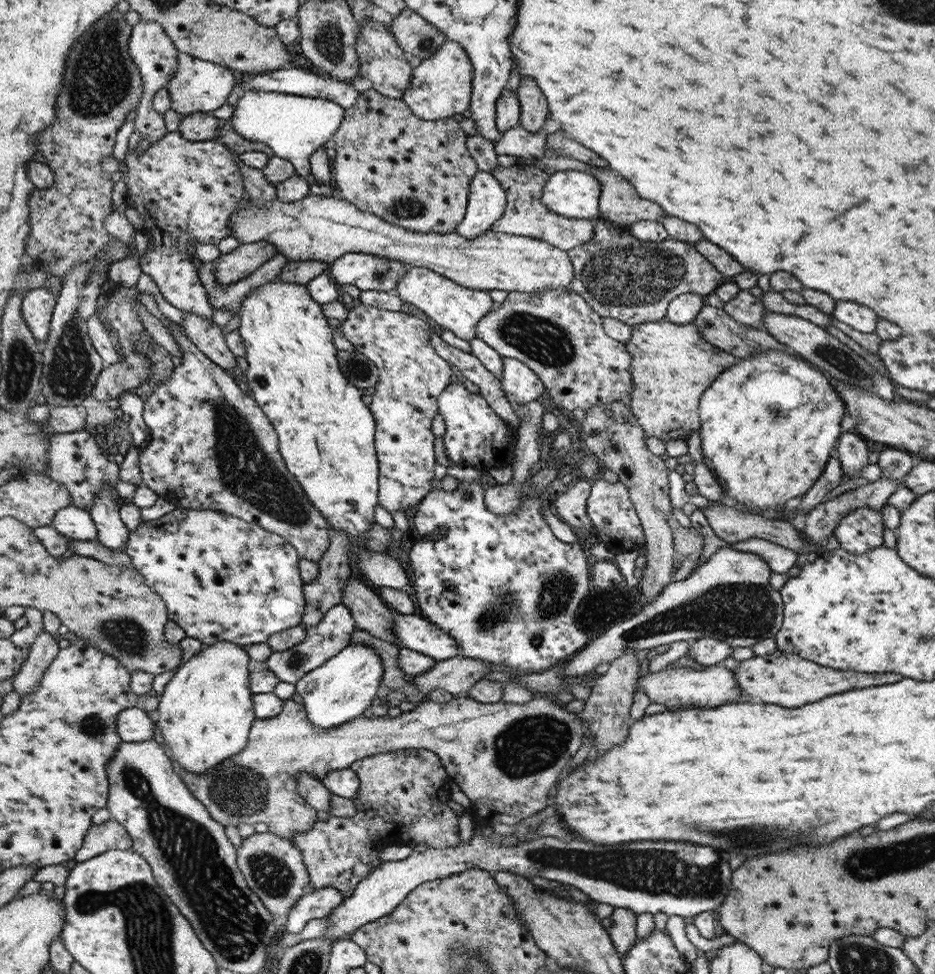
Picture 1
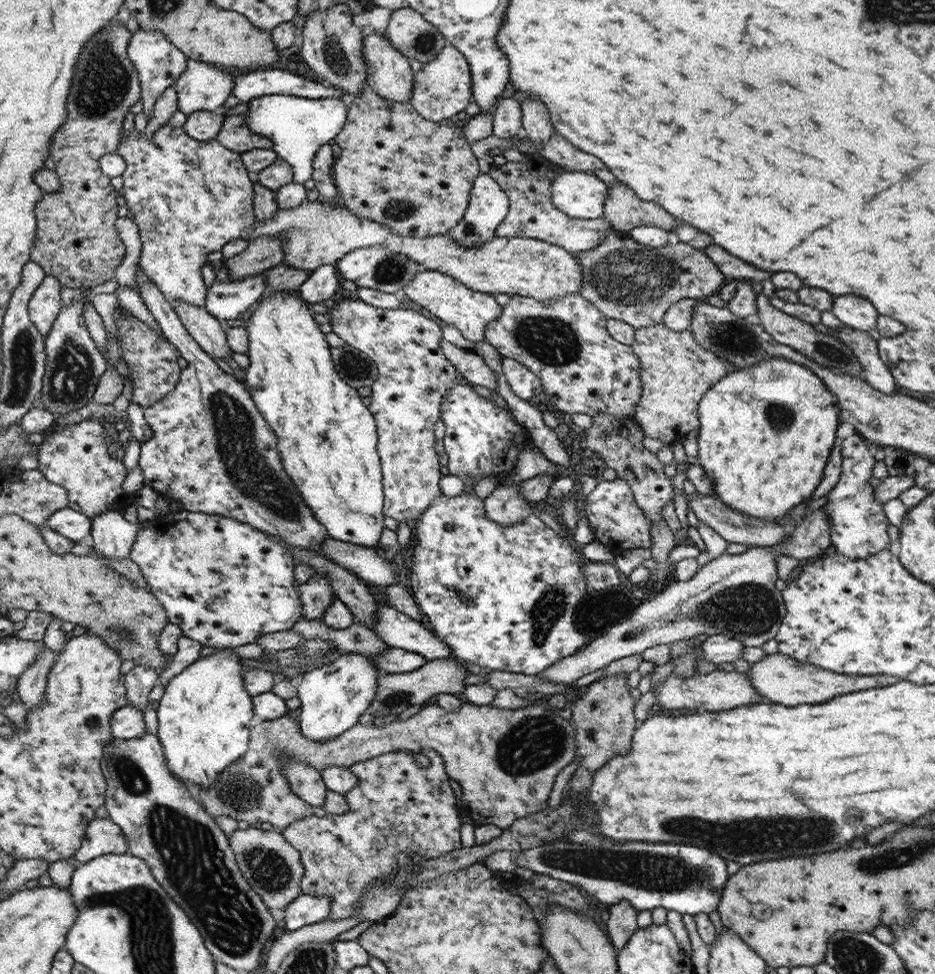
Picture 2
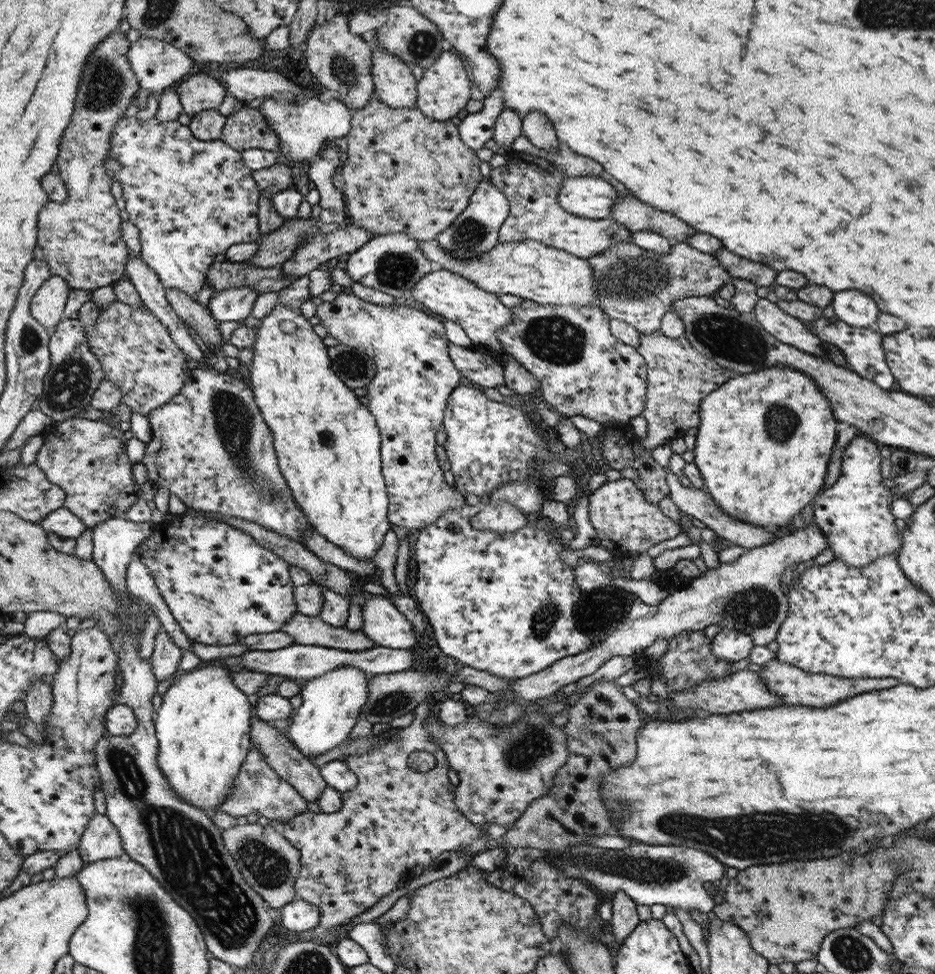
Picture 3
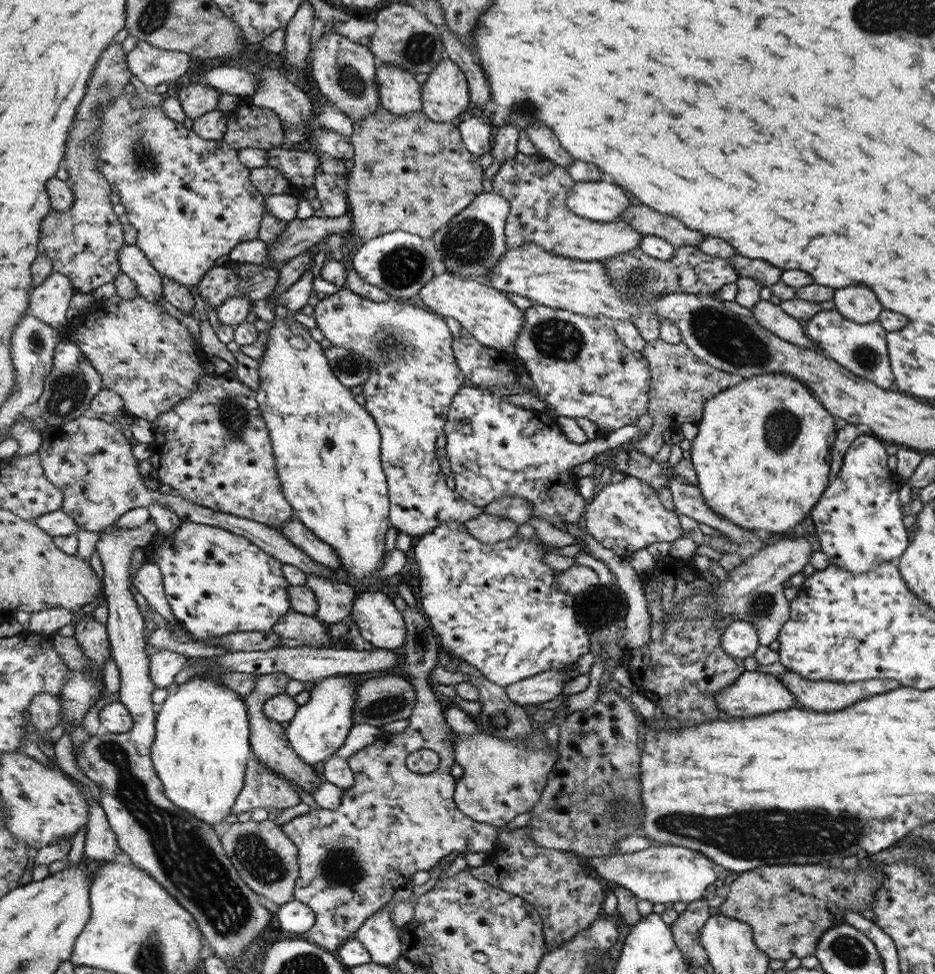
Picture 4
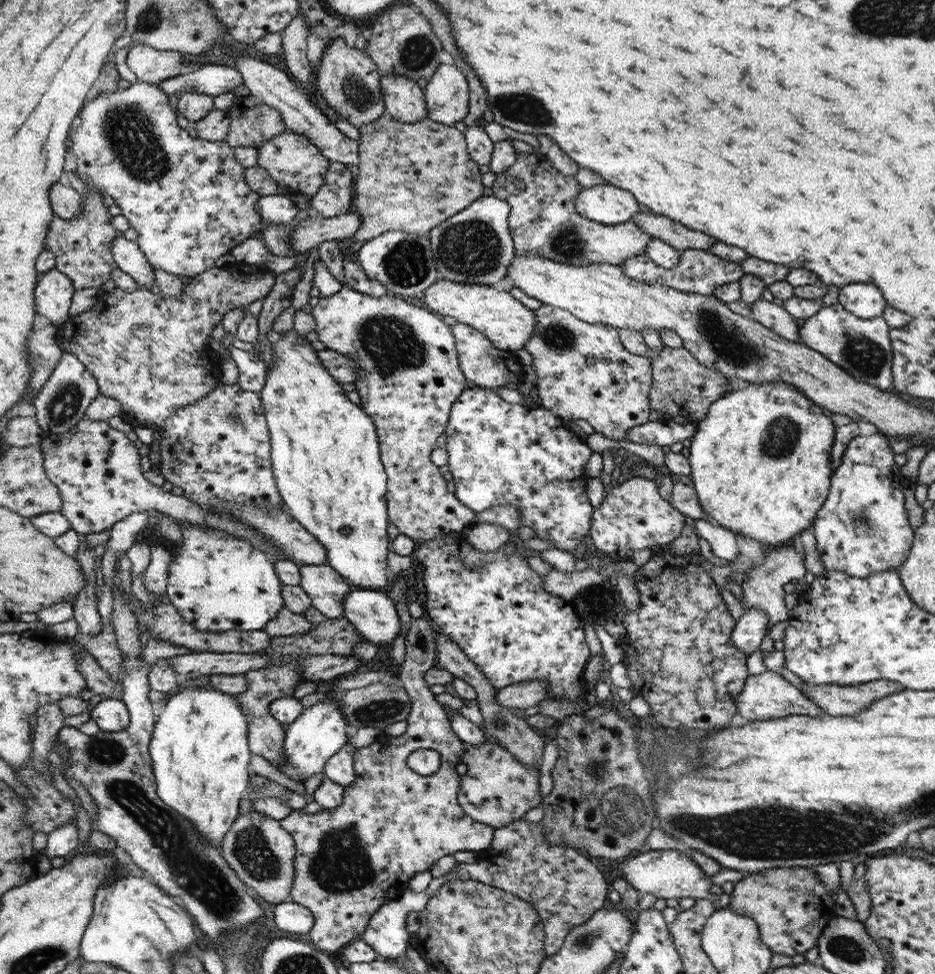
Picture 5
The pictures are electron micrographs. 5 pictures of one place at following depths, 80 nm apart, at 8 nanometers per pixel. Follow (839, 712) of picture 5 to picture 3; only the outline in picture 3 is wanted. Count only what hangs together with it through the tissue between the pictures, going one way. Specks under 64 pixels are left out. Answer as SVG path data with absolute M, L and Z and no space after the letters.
M777 658L769 660L762 666L764 670L758 673L761 679L768 685L769 689L776 693L783 704L797 707L798 705L809 706L810 708L828 708L839 702L843 702L852 696L865 694L866 692L886 690L898 686L899 680L896 678L841 678L840 676L830 676L821 672L806 672L794 664L786 664Z

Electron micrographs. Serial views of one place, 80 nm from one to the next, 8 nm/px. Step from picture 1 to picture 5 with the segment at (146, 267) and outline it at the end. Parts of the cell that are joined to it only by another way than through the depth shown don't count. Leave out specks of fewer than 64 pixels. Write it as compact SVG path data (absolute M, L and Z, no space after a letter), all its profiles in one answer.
M136 81L125 89L112 91L102 91L90 99L82 111L80 127L74 132L70 132L70 150L76 155L76 169L74 170L78 178L83 179L85 184L99 188L104 195L114 198L116 206L120 208L122 216L130 223L130 227L138 231L136 243L141 248L144 256L154 269L165 270L182 278L189 276L196 278L201 272L206 272L215 266L216 260L224 254L230 253L243 240L249 239L250 235L262 228L261 216L257 211L257 202L261 198L260 194L254 192L245 180L245 169L236 158L233 146L224 141L207 141L200 138L190 137L184 125L177 120L177 114L170 106L172 97L162 90L157 84L148 84Z

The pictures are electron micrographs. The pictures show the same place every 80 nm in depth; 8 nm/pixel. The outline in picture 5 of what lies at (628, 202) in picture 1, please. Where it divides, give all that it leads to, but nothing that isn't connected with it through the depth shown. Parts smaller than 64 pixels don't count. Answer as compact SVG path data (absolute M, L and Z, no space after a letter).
M639 211L633 216L632 221L644 232L666 241L666 244L673 245L679 251L684 251L687 248L708 251L718 241L713 236L688 228L667 216L658 215L654 212L644 213Z

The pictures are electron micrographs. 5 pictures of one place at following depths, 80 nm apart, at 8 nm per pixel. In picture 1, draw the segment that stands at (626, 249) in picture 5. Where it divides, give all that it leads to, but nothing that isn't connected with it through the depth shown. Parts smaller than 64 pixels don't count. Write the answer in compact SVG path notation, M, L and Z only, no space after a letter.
M516 164L511 167L498 165L491 170L500 186L506 192L506 208L504 214L498 222L490 226L490 230L514 236L534 237L538 240L546 241L557 245L558 248L567 252L578 246L583 246L591 242L595 234L596 225L591 219L576 219L562 216L544 204L543 190L545 190L547 180L553 176L550 168L542 168L542 164Z

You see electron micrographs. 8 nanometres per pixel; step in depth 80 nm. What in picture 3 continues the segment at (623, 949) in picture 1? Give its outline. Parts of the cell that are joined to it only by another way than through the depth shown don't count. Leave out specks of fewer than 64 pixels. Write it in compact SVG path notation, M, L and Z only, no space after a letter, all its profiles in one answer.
M618 891L612 899L612 934L616 936L619 944L640 924L641 919L637 913L637 904L624 891Z

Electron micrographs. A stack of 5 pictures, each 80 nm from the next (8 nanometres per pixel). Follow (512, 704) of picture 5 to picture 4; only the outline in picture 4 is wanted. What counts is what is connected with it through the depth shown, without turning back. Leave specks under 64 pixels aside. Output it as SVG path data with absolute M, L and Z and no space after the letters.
M591 652L582 656L573 668L561 668L542 672L518 683L509 684L505 692L509 699L522 707L525 704L542 704L561 693L562 687L580 674L588 674L596 658Z

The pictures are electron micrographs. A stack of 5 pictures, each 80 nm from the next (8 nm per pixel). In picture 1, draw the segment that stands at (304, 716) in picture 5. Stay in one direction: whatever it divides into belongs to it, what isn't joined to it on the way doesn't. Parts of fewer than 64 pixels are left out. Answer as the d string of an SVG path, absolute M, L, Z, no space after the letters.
M348 645L295 684L296 697L305 705L309 721L318 728L334 728L358 719L382 692L384 662L368 645Z

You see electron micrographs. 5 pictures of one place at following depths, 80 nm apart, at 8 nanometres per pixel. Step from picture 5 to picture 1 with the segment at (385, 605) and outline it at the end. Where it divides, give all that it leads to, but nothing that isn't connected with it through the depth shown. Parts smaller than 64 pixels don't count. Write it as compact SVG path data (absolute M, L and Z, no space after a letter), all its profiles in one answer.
M394 612L393 630L404 648L424 654L436 661L461 654L458 642L448 632L438 628L427 618Z

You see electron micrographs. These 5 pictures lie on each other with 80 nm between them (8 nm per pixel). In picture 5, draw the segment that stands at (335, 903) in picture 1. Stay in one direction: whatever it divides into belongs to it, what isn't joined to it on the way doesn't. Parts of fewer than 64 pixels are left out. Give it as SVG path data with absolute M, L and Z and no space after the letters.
M289 900L276 905L274 919L280 930L292 934L308 934L316 922L313 913L306 906Z

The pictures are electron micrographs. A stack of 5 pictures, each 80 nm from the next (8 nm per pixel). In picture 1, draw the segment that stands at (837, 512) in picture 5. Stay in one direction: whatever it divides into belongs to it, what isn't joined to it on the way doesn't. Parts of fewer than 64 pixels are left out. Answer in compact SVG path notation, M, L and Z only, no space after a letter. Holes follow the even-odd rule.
M857 433L842 435L836 445L843 474L848 480L858 477L858 473L868 464L866 439ZM864 505L845 514L833 536L842 549L852 554L865 554L884 544L884 521L881 511Z

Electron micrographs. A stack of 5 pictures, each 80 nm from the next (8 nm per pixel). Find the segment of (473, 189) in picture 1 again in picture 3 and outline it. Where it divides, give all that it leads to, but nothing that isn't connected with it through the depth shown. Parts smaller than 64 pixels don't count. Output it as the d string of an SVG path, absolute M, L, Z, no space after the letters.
M490 179L481 180L481 184L474 192L469 206L445 231L437 236L438 244L445 248L454 258L481 258L489 250L498 246L498 232L508 216L510 205L504 193L494 186Z

